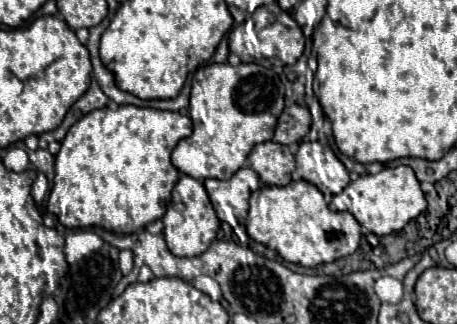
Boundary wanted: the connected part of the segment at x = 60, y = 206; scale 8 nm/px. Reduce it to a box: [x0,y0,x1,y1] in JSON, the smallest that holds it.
[47,106,191,234]

